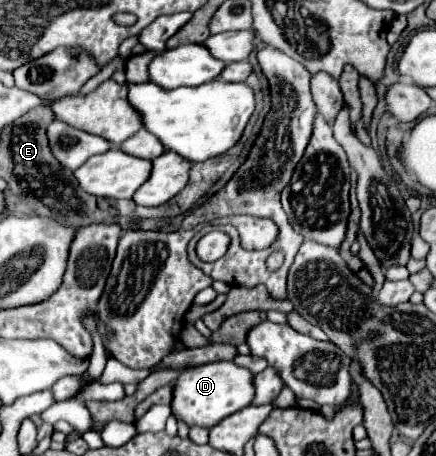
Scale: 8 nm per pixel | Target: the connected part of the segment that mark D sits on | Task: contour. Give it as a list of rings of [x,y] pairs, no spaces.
[[[219,360],[219,362],[209,362],[203,366],[187,368],[175,384],[171,406],[173,406],[173,414],[181,418],[183,422],[187,422],[187,426],[199,424],[203,428],[211,428],[223,418],[249,406],[253,398],[255,398],[253,374],[247,372],[247,368],[237,366],[235,362]]]

